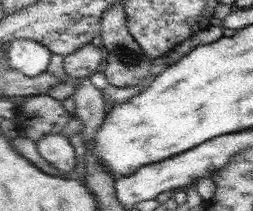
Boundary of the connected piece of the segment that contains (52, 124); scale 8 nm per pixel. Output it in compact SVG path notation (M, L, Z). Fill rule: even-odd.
M46 94L30 96L26 103L18 106L16 113L18 129L34 143L46 134L60 134L72 119L61 101Z

